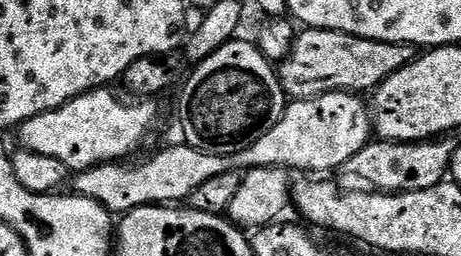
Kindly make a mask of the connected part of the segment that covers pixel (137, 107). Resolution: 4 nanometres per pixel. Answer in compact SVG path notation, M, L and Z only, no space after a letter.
M93 88L87 94L80 94L66 105L59 106L57 110L20 123L19 145L42 156L54 156L54 160L62 160L62 164L66 164L72 172L127 159L124 157L139 146L140 140L155 124L157 103L152 100L123 102L110 91L108 88Z

